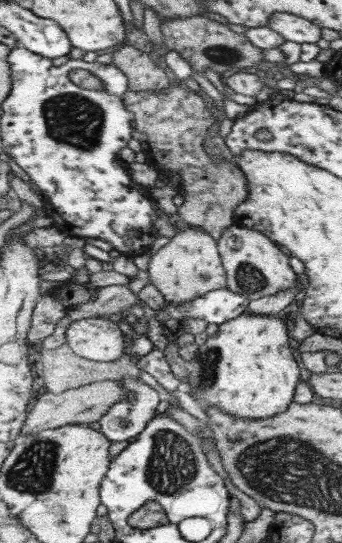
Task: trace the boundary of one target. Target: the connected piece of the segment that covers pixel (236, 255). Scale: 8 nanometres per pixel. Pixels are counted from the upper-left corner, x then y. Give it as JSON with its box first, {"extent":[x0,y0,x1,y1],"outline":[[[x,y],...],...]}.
{"extent":[216,222,296,300],"outline":[[[234,222],[224,229],[216,241],[217,251],[226,274],[226,289],[248,300],[274,295],[294,287],[296,276],[288,265],[288,257],[278,246],[257,234],[258,230],[238,226]]]}

